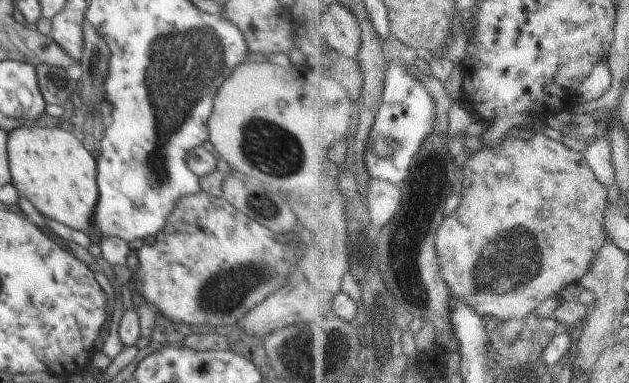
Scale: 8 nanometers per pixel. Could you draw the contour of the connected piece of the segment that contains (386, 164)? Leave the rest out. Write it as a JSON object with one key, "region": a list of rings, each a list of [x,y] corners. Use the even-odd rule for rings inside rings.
{"region":[[[389,62],[389,72],[387,72],[386,89],[384,92],[383,104],[377,117],[371,138],[367,144],[367,168],[374,179],[403,184],[411,176],[413,160],[415,156],[424,148],[429,136],[435,134],[439,125],[439,104],[429,92],[429,88],[415,76],[411,74],[411,67],[403,62]],[[387,142],[389,152],[387,156],[377,154],[377,144]]]}

